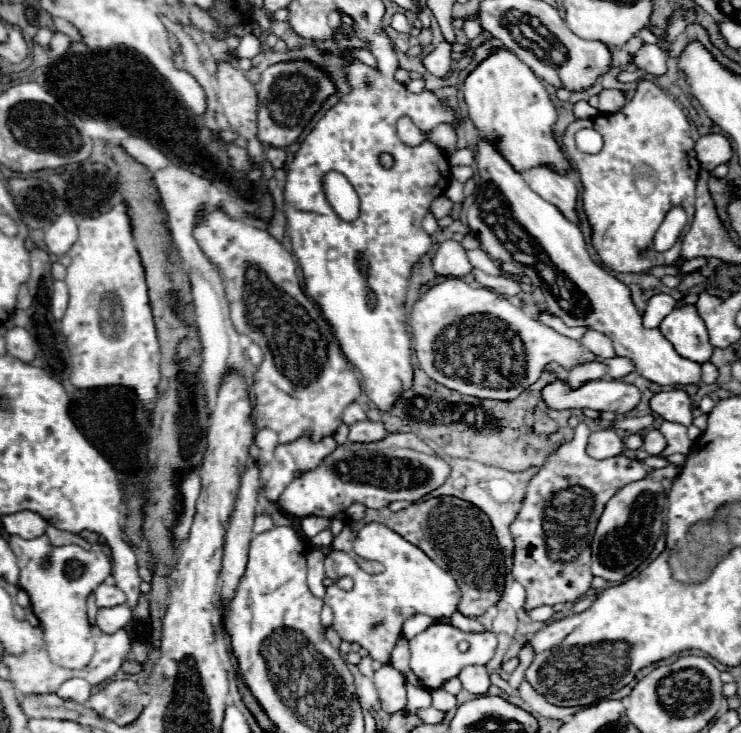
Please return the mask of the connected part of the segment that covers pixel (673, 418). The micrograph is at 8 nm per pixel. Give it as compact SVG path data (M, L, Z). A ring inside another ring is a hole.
M680 390L656 394L652 398L652 412L656 416L660 416L662 420L668 420L668 422L678 422L678 424L684 424L684 426L692 424L690 398Z

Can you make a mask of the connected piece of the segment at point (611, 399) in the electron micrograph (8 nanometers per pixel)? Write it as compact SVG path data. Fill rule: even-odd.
M552 380L542 388L542 400L548 404L548 408L552 410L570 410L570 408L592 408L592 410L612 410L616 414L626 414L628 410L632 410L638 400L640 400L640 392L636 386L620 382L620 380L586 380L582 382L578 388L572 388L566 380Z

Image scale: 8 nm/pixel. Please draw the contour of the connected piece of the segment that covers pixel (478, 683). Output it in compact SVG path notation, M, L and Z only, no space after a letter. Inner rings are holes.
M472 664L472 666L464 666L462 672L458 674L464 690L472 692L472 694L486 694L490 688L490 676L486 674L484 666Z

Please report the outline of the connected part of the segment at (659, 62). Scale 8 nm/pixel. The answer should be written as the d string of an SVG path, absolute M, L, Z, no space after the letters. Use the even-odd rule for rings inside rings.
M644 44L634 56L632 62L652 76L664 76L666 74L666 56L656 44Z

